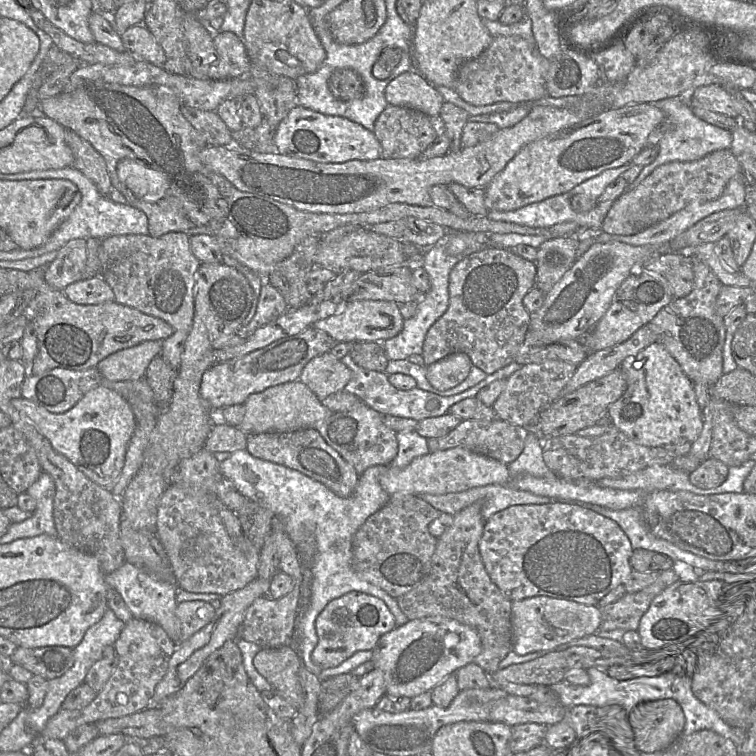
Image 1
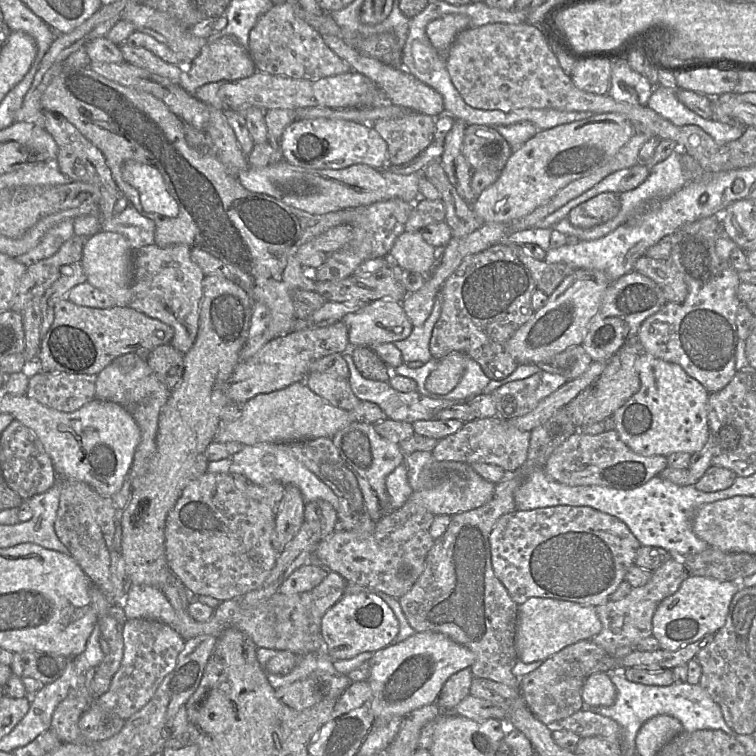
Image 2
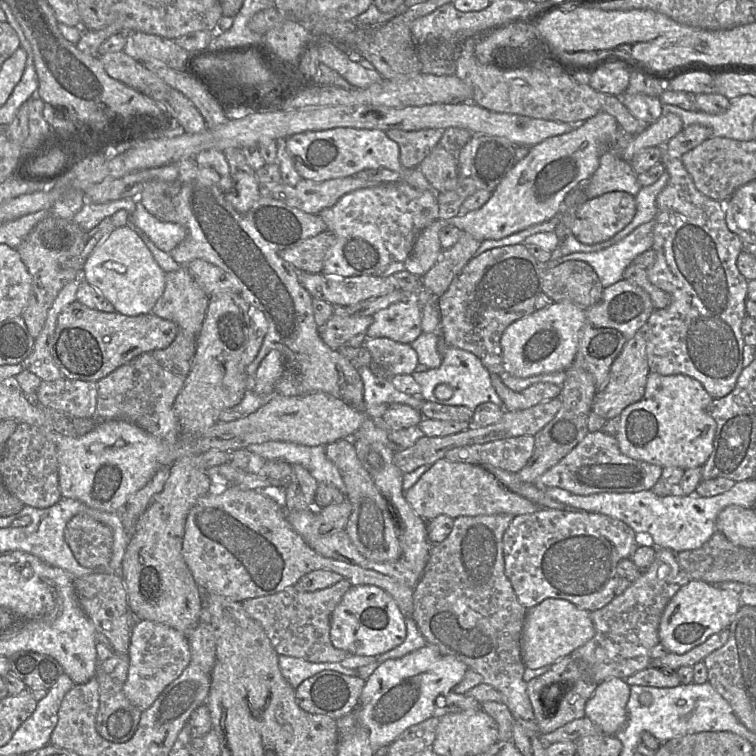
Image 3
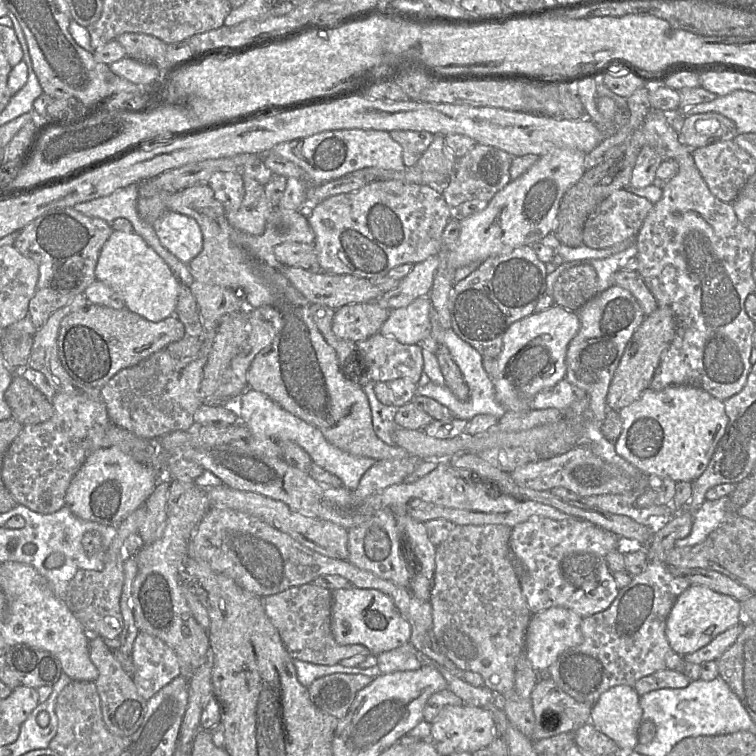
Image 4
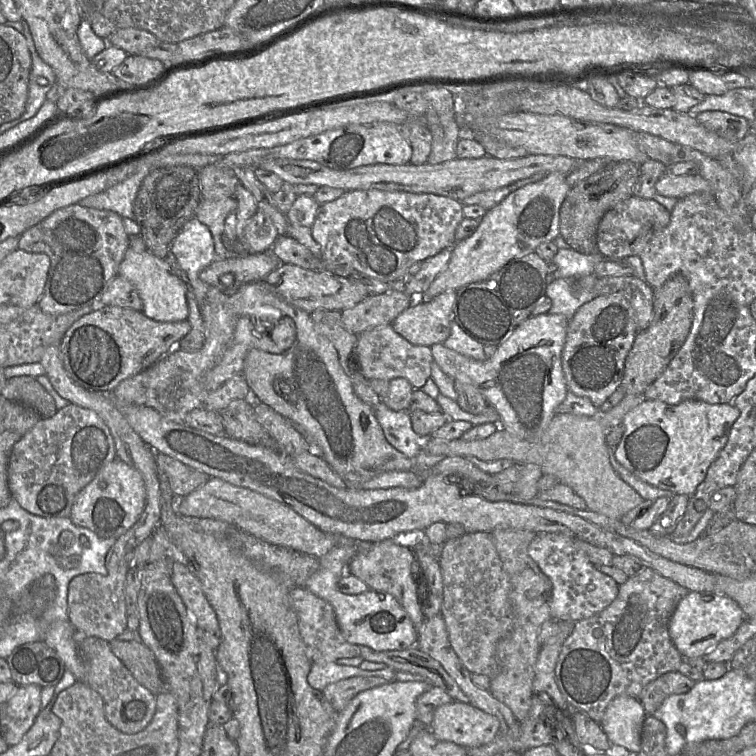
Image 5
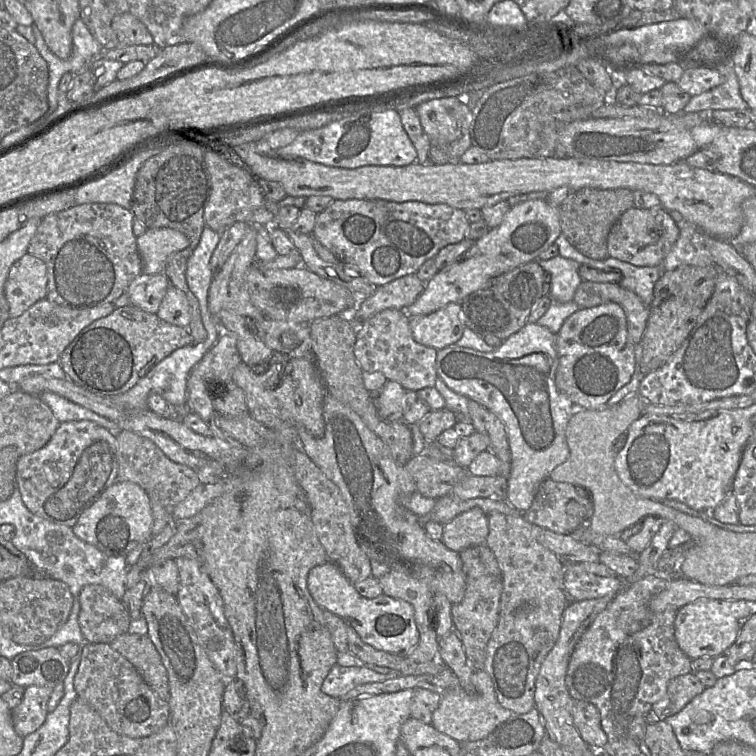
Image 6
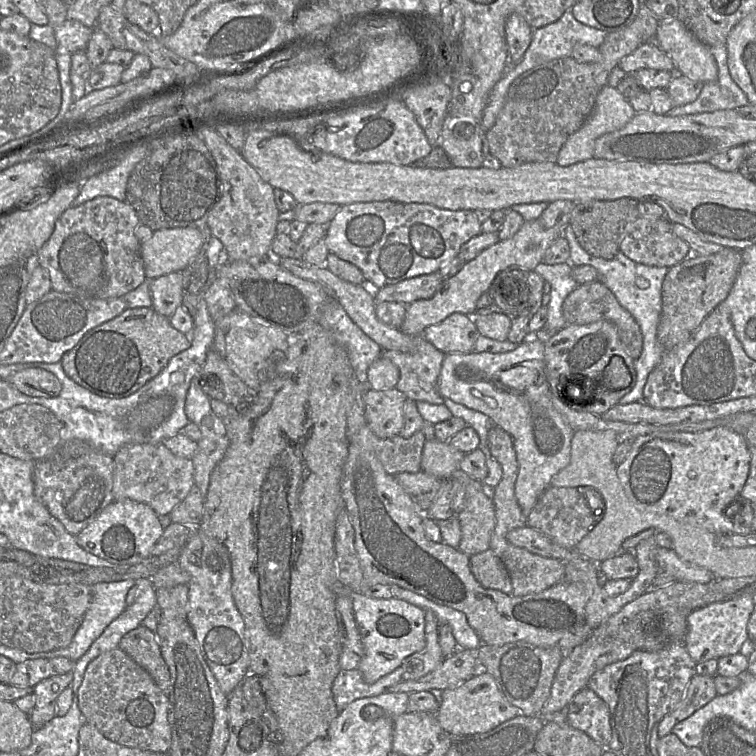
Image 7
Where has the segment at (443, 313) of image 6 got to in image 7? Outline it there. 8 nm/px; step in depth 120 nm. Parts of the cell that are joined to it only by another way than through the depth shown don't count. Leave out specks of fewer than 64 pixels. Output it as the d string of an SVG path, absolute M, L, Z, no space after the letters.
M453 313L440 323L426 327L422 335L438 350L451 354L475 351L480 334L472 316Z

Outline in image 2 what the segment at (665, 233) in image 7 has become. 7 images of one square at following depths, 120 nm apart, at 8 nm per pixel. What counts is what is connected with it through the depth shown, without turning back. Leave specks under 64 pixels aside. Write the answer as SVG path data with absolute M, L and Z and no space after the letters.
M603 192L575 206L568 215L570 223L580 228L591 228L614 218L621 207L620 193Z

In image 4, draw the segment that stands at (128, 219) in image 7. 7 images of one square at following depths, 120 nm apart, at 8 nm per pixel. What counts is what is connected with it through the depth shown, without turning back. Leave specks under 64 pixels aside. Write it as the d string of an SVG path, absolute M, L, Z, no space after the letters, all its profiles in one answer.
M74 207L50 209L19 231L19 236L14 242L15 248L23 256L32 259L39 268L36 291L28 308L28 317L37 329L43 327L56 310L62 308L76 295L83 294L85 289L96 281L96 264L101 249L112 232L110 223L101 218L86 216Z

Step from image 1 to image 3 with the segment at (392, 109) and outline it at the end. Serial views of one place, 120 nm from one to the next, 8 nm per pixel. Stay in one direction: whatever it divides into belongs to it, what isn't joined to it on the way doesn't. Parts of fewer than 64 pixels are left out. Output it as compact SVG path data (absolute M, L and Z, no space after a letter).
M389 129L384 132L398 144L401 165L405 168L417 168L432 149L439 144L443 130L403 131Z

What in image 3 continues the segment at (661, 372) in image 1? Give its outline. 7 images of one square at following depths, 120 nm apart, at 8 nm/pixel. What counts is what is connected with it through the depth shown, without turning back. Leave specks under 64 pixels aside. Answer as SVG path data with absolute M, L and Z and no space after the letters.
M650 371L641 400L627 406L619 415L620 426L616 434L620 450L625 455L661 467L677 466L684 470L703 467L714 448L717 424L708 412L713 397L699 381L683 374L661 375Z

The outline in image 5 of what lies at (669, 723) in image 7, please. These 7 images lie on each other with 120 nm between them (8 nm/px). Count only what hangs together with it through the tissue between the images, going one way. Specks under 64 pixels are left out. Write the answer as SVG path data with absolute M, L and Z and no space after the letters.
M678 671L668 672L647 684L639 695L639 700L646 714L653 716L667 697L686 693L695 683L694 680Z

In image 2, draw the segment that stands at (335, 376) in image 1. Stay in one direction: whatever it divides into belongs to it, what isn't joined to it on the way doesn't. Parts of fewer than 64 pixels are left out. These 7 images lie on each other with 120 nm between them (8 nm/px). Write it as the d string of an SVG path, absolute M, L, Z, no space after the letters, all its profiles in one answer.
M309 372L304 381L315 394L337 408L351 411L360 403L348 379L322 372Z

